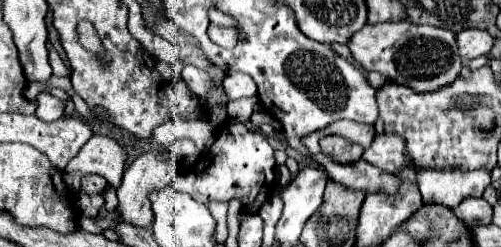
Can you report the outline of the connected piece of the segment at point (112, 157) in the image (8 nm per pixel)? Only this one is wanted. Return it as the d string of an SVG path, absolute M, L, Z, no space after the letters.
M95 135L83 145L79 155L65 167L63 179L73 191L79 191L81 177L87 173L97 173L105 177L113 189L117 189L121 183L121 175L125 171L125 161L127 153L115 139Z

